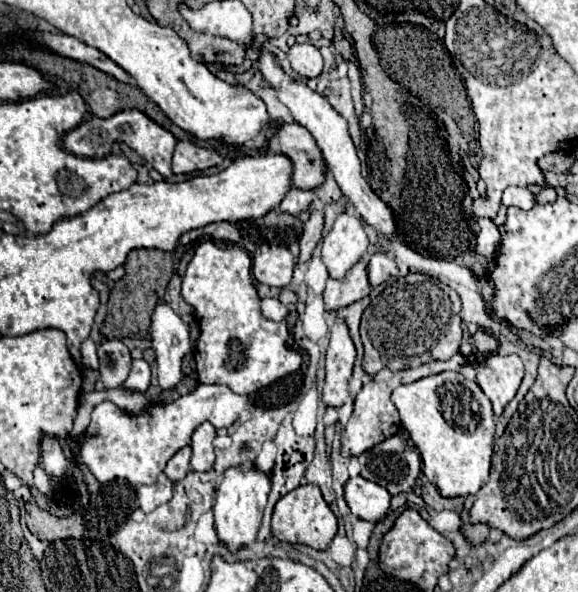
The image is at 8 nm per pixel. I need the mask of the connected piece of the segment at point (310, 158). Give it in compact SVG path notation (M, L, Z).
M283 124L271 138L271 152L291 156L295 164L293 186L315 190L325 182L325 160L313 136L299 124Z

